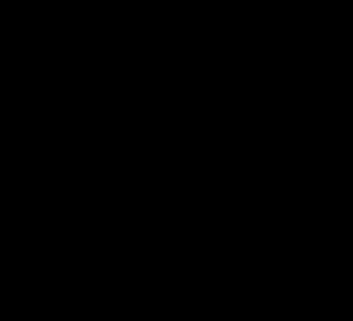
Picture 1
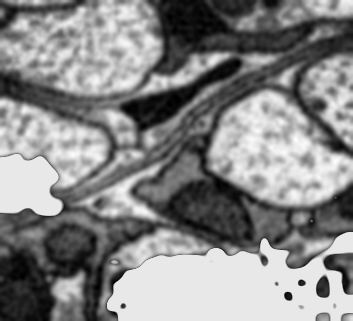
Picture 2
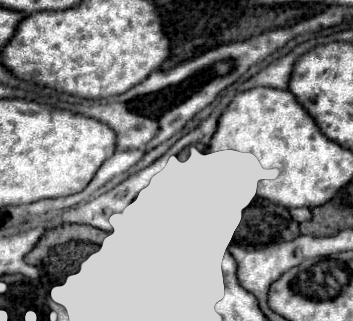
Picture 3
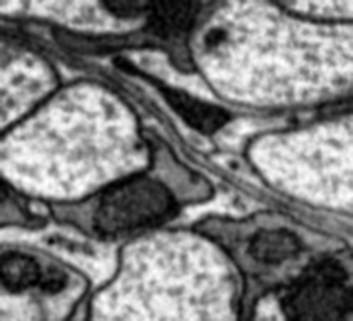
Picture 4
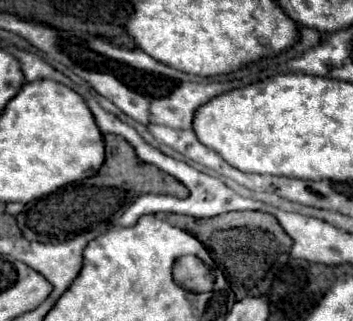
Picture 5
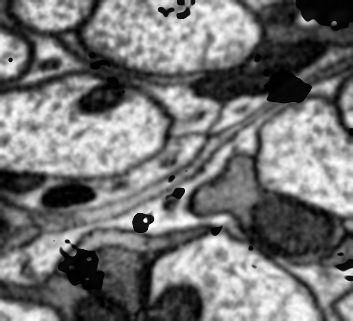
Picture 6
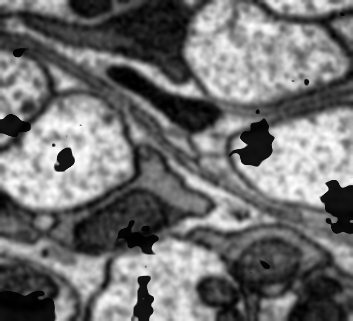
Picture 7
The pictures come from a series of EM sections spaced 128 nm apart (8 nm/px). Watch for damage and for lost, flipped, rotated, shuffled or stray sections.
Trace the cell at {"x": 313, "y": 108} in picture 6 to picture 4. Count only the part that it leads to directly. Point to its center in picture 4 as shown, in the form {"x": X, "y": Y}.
{"x": 84, "y": 137}

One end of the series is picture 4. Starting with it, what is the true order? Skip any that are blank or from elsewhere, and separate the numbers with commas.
4, 2, 7, 3, 5, 6

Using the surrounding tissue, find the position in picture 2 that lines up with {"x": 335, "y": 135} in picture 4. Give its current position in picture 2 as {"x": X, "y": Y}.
{"x": 8, "y": 129}

